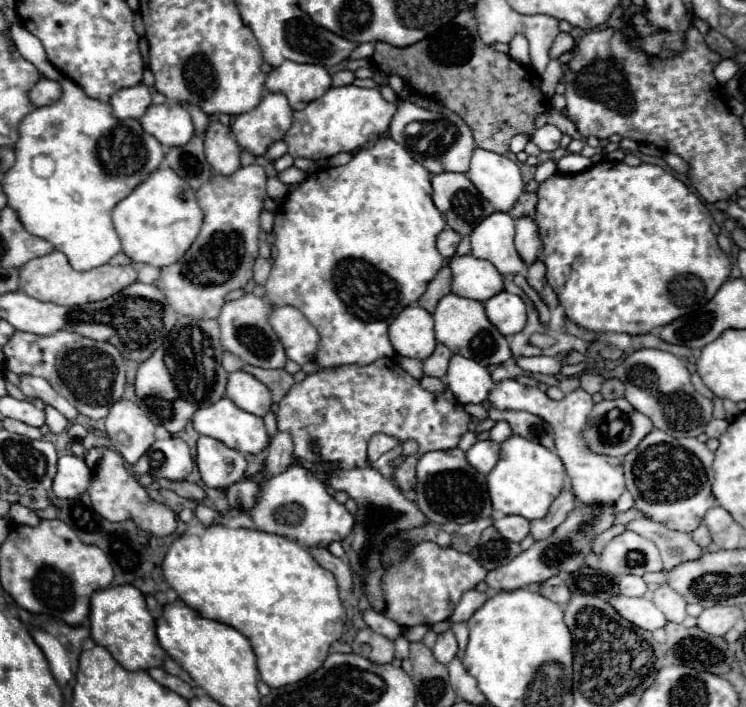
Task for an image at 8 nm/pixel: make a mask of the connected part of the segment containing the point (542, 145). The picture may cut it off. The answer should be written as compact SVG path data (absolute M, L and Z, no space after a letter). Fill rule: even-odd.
M544 125L544 127L536 129L534 135L532 135L532 141L538 145L540 151L554 151L554 149L558 149L560 139L562 139L562 133L554 125Z

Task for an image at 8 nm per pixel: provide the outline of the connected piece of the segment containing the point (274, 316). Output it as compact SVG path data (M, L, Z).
M272 305L268 321L278 339L282 341L288 359L296 361L298 365L314 359L314 351L318 347L316 329L296 307Z

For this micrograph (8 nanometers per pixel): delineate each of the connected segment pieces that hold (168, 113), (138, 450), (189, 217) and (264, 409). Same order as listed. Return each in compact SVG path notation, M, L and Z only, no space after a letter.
M172 101L150 105L140 117L140 125L146 133L154 135L166 147L180 147L194 135L190 113L180 103Z
M120 399L110 407L106 417L108 439L128 463L136 463L136 459L140 459L156 441L154 429L156 425L134 401Z
M156 169L112 211L112 221L122 241L122 253L136 263L146 263L158 269L184 257L200 233L202 217L194 191L172 169Z
M246 371L230 373L226 397L230 401L234 401L240 409L244 409L252 415L258 415L258 417L264 417L272 405L268 387Z

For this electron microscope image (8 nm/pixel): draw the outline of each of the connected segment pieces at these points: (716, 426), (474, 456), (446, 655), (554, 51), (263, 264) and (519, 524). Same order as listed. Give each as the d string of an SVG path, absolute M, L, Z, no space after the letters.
M712 419L708 425L706 425L706 435L708 437L720 437L728 427L728 421L726 419Z
M476 441L468 451L466 451L466 459L468 463L480 471L480 473L488 473L492 471L492 467L496 465L498 459L498 443L492 441Z
M444 631L444 633L440 633L440 635L438 635L438 641L436 641L434 649L432 649L434 657L436 657L440 663L448 665L448 663L456 657L456 651L458 651L456 635L454 635L452 631Z
M560 33L560 35L554 39L552 47L550 47L550 57L552 57L552 59L558 59L562 53L572 51L572 47L574 47L574 39L572 39L568 33Z
M258 257L256 263L254 263L254 283L256 285L264 285L268 275L270 275L270 263L266 259Z
M506 515L506 517L496 519L494 527L498 529L498 533L504 539L520 543L528 535L528 531L530 531L530 521L524 519L524 517L518 517L518 515Z

